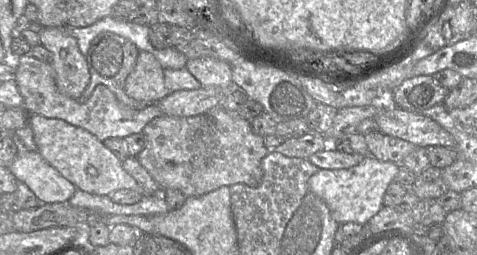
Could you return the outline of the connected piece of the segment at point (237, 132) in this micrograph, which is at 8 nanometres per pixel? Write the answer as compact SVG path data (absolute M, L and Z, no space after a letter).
M220 107L191 117L161 115L150 121L142 131L144 148L137 155L139 163L149 172L162 189L173 188L186 197L197 197L222 186L244 184L257 187L262 179L261 161L267 155L264 138L256 134L250 121Z

